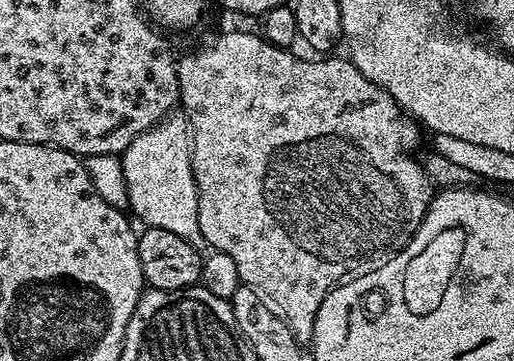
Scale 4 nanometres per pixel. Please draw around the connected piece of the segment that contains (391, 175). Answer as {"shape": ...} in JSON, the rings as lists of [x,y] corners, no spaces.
{"shape":[[[225,31],[222,35],[215,36],[206,47],[201,47],[198,51],[191,52],[190,55],[180,56],[177,59],[177,76],[179,77],[179,89],[181,90],[179,107],[185,118],[189,120],[189,129],[193,132],[193,176],[195,177],[197,196],[199,197],[197,216],[199,217],[201,236],[209,242],[212,250],[219,253],[227,253],[227,257],[231,257],[231,261],[235,261],[235,269],[239,269],[239,277],[242,284],[249,287],[259,297],[259,301],[263,301],[263,305],[267,305],[267,309],[271,309],[271,313],[275,313],[275,317],[279,317],[288,325],[291,333],[297,338],[298,343],[305,345],[312,340],[315,313],[319,313],[319,305],[323,305],[323,297],[327,297],[327,293],[332,287],[337,286],[338,283],[357,279],[360,275],[366,275],[367,273],[375,273],[375,269],[383,269],[383,265],[387,265],[387,261],[391,261],[391,257],[395,257],[401,252],[413,240],[413,234],[419,229],[423,217],[429,211],[429,202],[433,200],[435,191],[429,182],[428,175],[425,173],[424,166],[419,162],[419,159],[416,159],[409,152],[416,149],[417,142],[420,141],[421,135],[423,136],[422,128],[417,120],[405,114],[397,106],[396,101],[391,97],[391,93],[387,93],[379,85],[367,81],[367,77],[363,77],[363,73],[359,73],[359,69],[348,58],[329,59],[333,57],[313,57],[317,59],[300,59],[299,56],[292,55],[294,53],[292,50],[277,47],[260,34],[257,35],[252,35],[249,31]]]}

